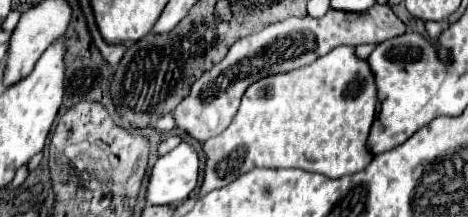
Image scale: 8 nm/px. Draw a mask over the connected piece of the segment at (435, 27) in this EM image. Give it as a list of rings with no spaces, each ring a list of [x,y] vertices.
[[[426,21],[425,28],[430,40],[437,43],[441,30],[445,30],[449,24],[446,21]]]

